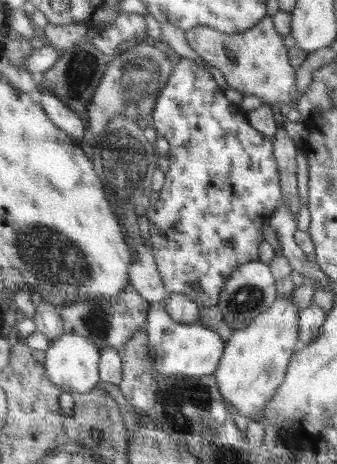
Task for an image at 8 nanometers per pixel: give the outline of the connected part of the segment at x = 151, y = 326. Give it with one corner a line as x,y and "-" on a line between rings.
162,301
150,303
145,324
153,364
163,377
207,377
218,371
223,354
223,340
217,332
197,321
191,324
175,322

